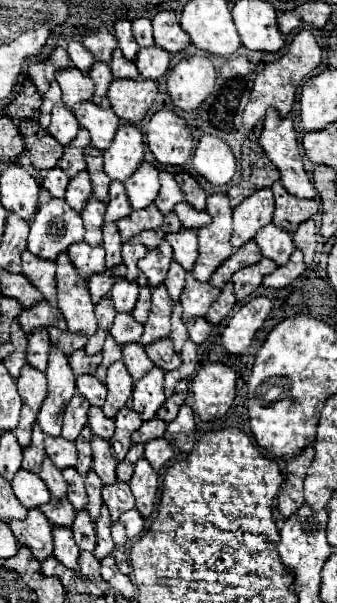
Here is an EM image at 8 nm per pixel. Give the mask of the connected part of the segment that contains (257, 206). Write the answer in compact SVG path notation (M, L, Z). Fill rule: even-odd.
M261 188L253 192L249 198L245 198L239 206L233 210L233 246L243 246L249 242L263 226L267 226L273 218L275 210L275 198L271 188Z

